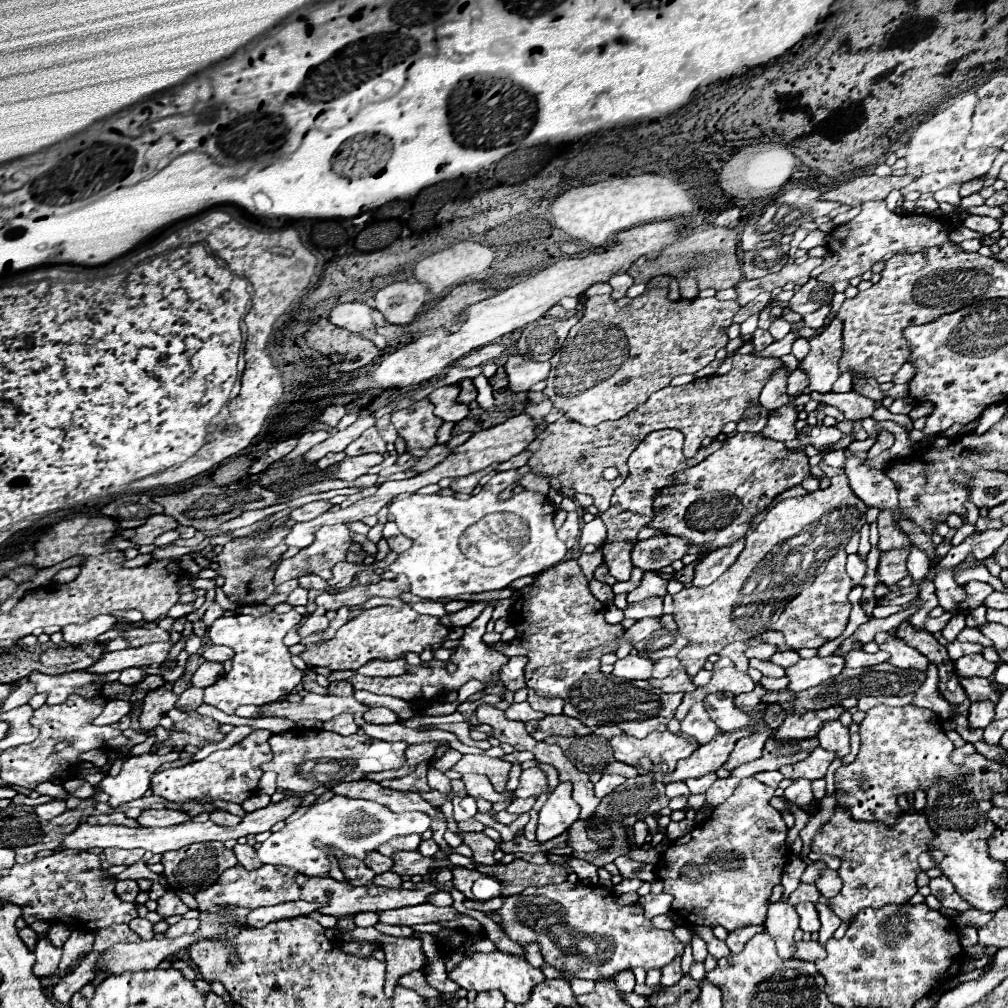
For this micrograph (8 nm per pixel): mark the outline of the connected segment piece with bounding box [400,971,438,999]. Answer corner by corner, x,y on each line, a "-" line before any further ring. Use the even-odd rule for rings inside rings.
416,971
416,973
400,977
400,985
408,987
408,989
414,989
416,993
420,993
426,999
436,999
438,997
438,991
426,983
426,977
424,977
422,971

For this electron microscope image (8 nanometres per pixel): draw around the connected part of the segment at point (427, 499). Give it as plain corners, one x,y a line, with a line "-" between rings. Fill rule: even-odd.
502,471
496,473
480,493
458,499
454,495
420,495
420,493
408,493
396,497
388,509
394,517
394,523
400,527
400,531
414,539
414,545
400,553
400,557
390,565
390,571
404,573
410,579
410,593
422,597
422,599
456,599
458,595
472,595
472,593
484,593
494,589
506,589
514,579
526,577
526,575
538,575
554,565
558,565
566,555
566,543
556,537
554,527
554,515
556,505
548,499
548,495
522,489
508,501
498,501
498,491
516,485
520,481
518,471

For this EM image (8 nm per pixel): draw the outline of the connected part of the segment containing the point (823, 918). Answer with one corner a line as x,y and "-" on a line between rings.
816,903
816,911
820,913
820,923
822,923
822,927
820,927
820,931
818,931
818,941
824,945
832,935
834,935
834,931
840,927
840,919
836,917
836,913
832,913
832,909
828,907
828,905
824,905
824,903

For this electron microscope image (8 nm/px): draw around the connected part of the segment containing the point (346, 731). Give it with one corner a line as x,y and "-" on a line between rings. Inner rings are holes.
344,713
344,715
338,715
330,721
326,721
324,729
332,731
332,733
338,733
338,735
352,735
352,733
360,731
358,723
354,721
354,715
350,715
350,713

